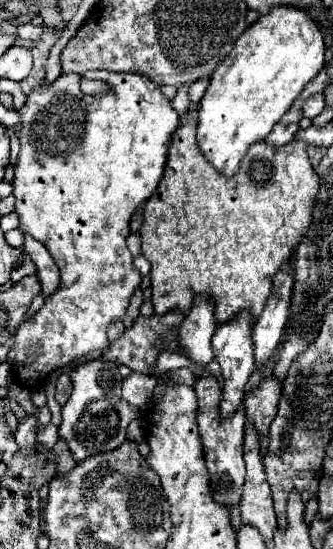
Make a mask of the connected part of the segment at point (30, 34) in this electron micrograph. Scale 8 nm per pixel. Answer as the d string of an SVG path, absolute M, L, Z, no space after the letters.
M21 24L21 26L17 28L17 34L19 34L19 38L25 38L25 40L39 40L41 34L43 34L43 26Z

